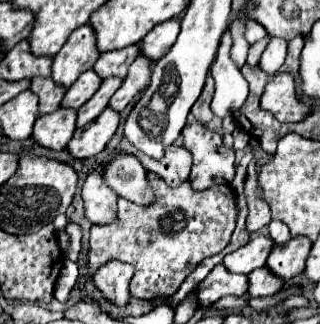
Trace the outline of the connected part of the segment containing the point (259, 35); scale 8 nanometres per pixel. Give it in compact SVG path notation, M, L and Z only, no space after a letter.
M251 21L251 23L247 23L245 39L247 39L249 43L257 43L257 41L261 41L261 39L265 39L265 37L267 37L267 33L263 31L261 23L257 23L257 21Z

